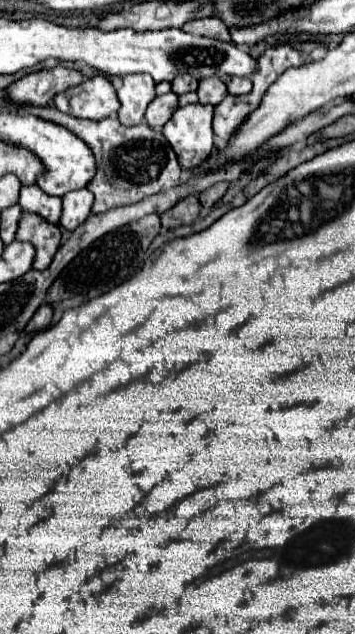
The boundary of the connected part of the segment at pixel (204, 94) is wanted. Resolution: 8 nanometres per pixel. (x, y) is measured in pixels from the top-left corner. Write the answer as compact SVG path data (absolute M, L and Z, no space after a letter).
M209 76L209 78L199 80L197 94L199 94L199 102L201 104L213 104L213 106L217 106L229 92L227 92L227 86L225 86L225 82L221 78Z

